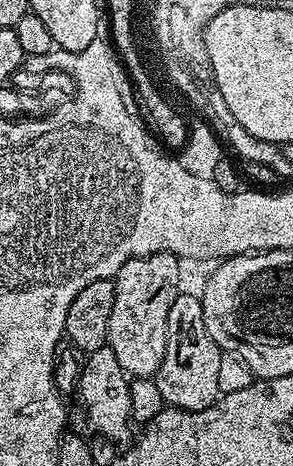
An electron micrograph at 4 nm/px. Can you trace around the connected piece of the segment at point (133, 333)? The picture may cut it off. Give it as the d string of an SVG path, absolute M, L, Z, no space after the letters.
M162 250L149 256L130 258L119 269L113 281L113 316L109 316L107 345L113 348L117 364L132 379L154 378L165 360L169 308L177 293L180 259Z

